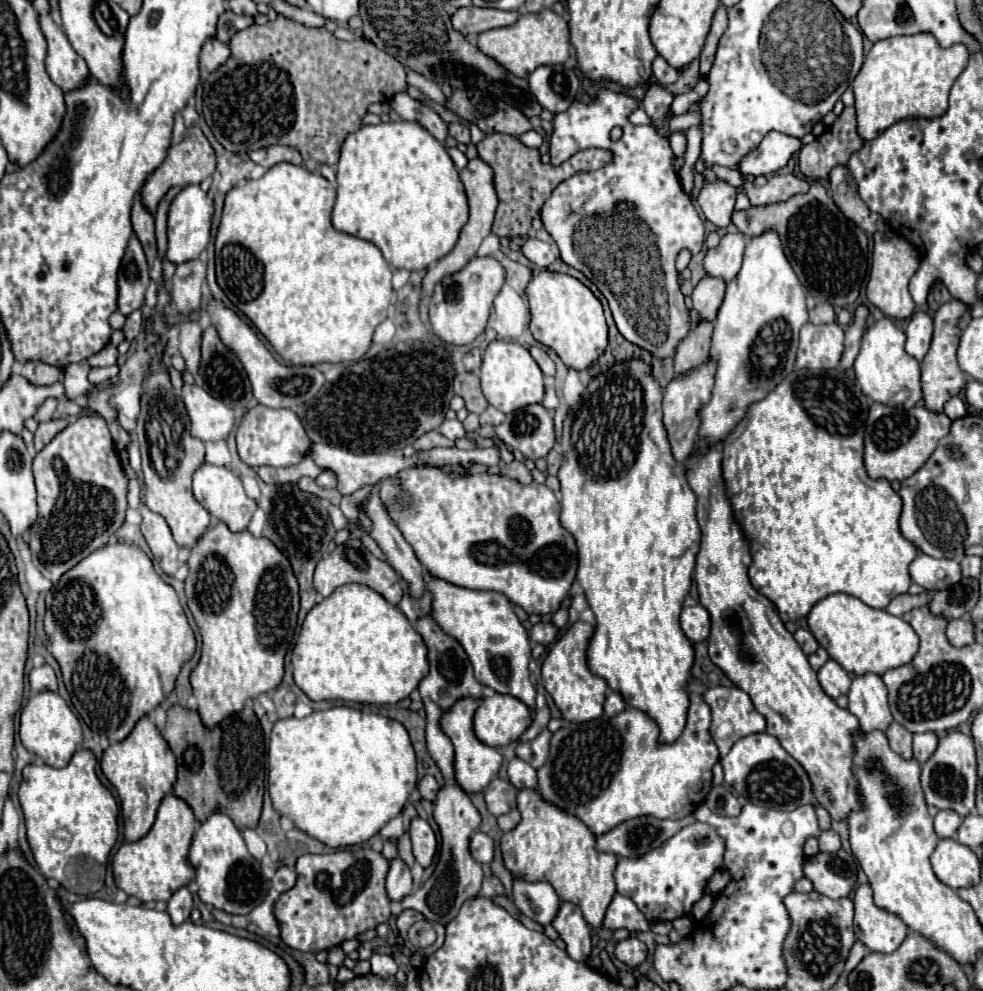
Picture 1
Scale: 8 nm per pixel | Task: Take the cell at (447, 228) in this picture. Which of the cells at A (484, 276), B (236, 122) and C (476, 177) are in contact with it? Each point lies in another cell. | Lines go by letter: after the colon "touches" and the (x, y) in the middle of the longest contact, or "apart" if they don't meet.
A: apart
B: touches (342, 143)
C: touches (464, 223)

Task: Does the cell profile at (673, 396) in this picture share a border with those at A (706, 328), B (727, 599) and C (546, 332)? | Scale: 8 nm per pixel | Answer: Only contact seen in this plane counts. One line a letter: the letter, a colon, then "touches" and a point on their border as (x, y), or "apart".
A: touches (694, 367)
B: touches (689, 454)
C: apart

